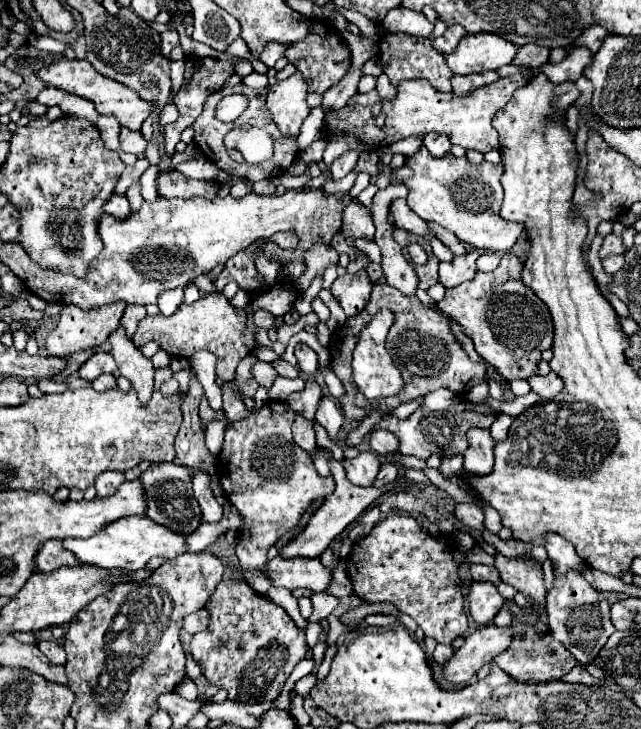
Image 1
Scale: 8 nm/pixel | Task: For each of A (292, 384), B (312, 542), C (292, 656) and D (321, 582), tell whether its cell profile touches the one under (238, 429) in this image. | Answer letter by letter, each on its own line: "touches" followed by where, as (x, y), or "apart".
A: touches (278, 400)
B: touches (332, 491)
C: touches (254, 589)
D: touches (265, 575)

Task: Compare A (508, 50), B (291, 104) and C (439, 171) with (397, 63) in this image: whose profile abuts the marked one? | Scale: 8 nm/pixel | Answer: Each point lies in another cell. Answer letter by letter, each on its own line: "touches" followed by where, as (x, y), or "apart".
A: touches (447, 66)
B: apart
C: apart

